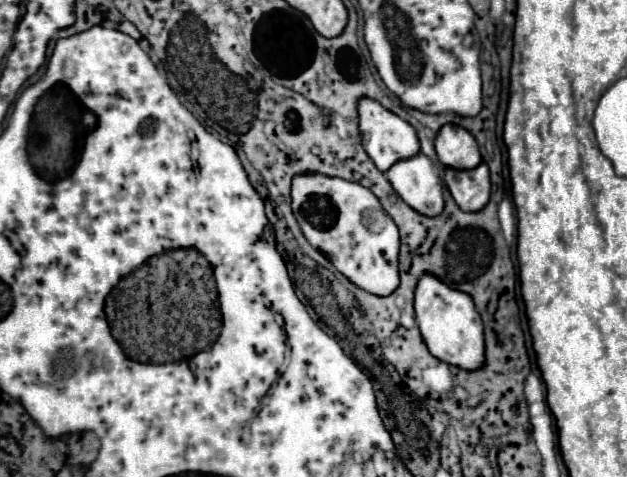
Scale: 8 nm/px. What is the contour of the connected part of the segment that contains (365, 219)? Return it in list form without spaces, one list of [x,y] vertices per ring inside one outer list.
[[[298,175],[292,181],[292,211],[310,245],[322,251],[354,285],[378,297],[398,289],[398,227],[372,191],[338,177]]]

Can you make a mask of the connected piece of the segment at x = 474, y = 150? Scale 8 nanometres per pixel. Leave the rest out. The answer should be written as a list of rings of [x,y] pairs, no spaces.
[[[450,123],[444,125],[436,135],[436,153],[446,167],[454,169],[470,169],[482,161],[472,133]]]

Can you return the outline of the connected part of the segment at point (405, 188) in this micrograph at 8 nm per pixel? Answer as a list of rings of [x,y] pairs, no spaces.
[[[424,153],[396,161],[386,171],[386,177],[396,193],[410,207],[414,207],[414,211],[428,217],[434,217],[442,211],[442,183],[432,161]]]

